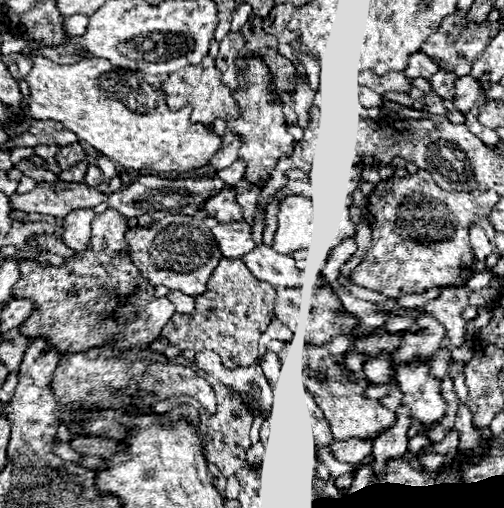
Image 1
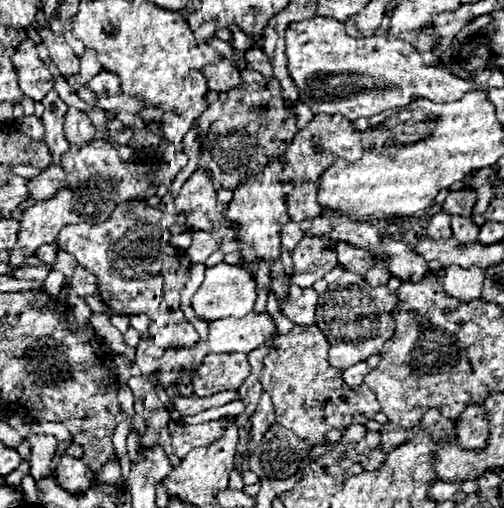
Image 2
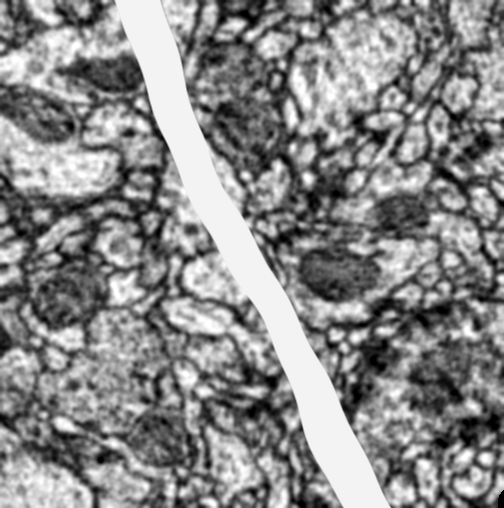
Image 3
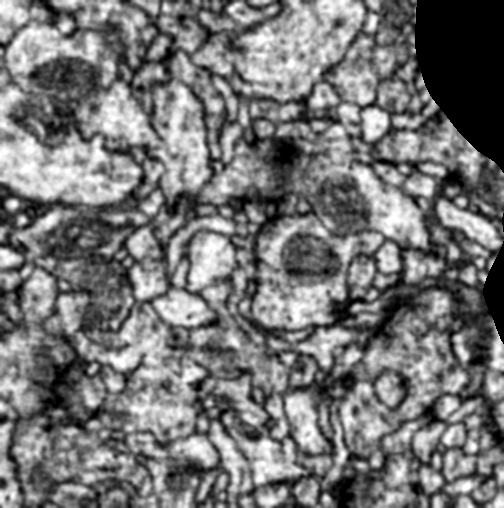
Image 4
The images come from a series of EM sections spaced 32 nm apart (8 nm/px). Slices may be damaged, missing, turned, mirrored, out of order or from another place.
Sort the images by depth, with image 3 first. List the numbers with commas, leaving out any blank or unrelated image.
3, 2, 1, 4

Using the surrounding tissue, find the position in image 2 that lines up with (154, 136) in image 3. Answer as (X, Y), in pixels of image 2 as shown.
(293, 152)

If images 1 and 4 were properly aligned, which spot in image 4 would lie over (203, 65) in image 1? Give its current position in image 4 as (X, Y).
(115, 93)

